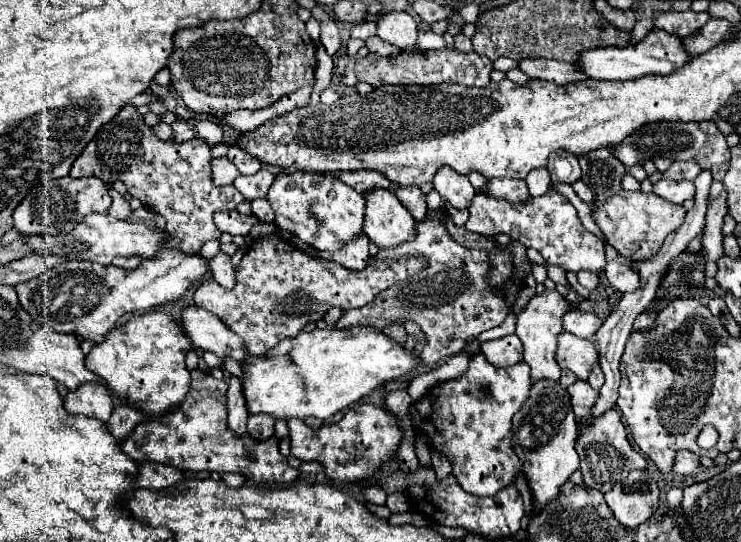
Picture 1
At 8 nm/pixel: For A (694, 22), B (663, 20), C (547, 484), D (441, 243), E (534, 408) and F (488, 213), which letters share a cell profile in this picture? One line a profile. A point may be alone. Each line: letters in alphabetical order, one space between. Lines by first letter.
A B
C E
D
F

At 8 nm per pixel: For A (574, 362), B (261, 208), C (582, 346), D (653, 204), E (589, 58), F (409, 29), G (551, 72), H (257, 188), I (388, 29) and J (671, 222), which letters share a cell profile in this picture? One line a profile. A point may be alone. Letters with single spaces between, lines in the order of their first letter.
A C
B
D J
E
F I
G
H

